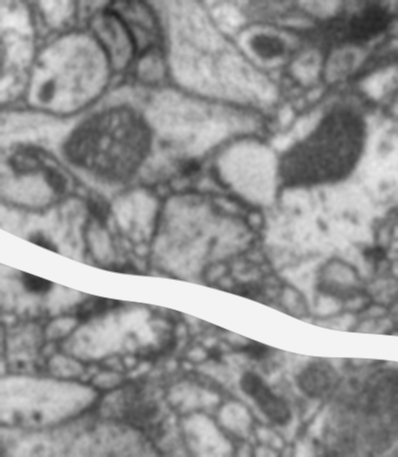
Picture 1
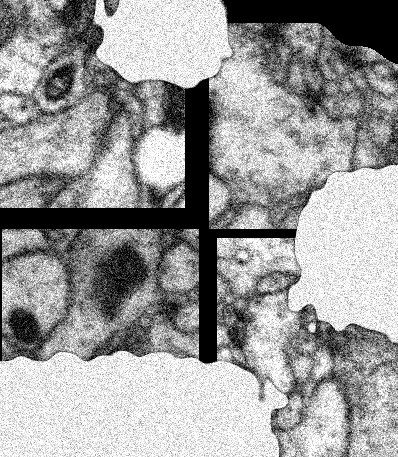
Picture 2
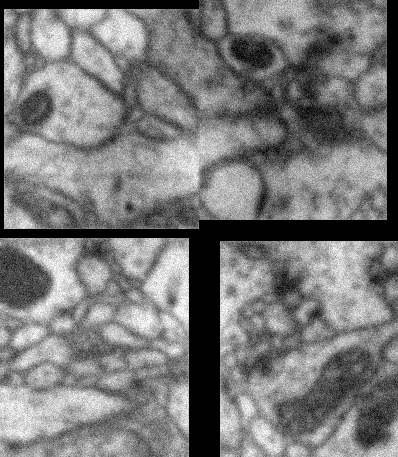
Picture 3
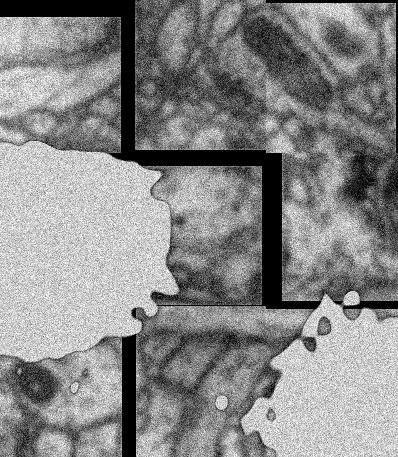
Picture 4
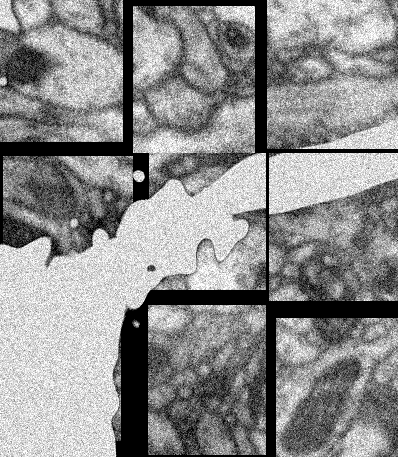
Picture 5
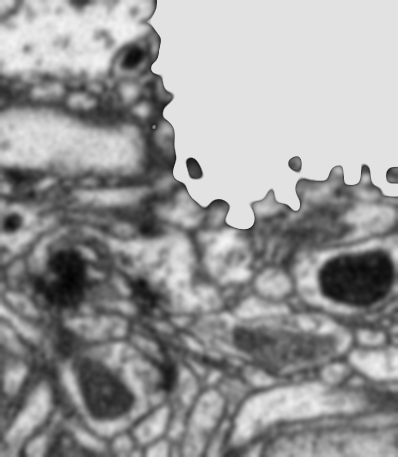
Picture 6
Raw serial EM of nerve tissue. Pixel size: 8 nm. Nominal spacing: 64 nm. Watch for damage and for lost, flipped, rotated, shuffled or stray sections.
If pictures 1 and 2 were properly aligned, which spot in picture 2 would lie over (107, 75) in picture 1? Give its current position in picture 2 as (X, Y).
(51, 262)

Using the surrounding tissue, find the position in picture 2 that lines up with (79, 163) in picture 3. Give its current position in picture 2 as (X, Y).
(90, 304)

